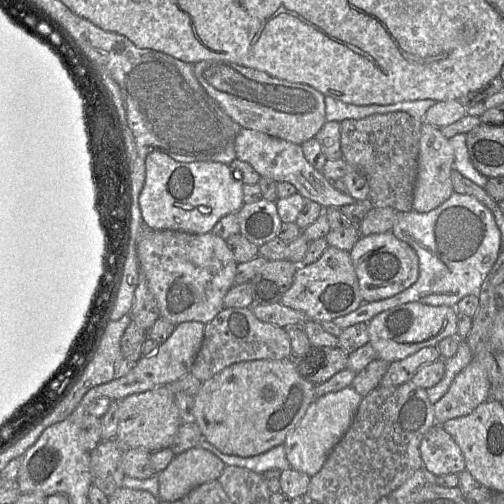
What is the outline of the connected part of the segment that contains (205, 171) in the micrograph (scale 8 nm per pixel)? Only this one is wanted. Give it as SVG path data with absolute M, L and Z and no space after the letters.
M156 151L146 157L145 164L146 179L139 205L150 230L209 233L222 217L238 213L245 204L244 183L234 179L234 171L227 164L211 161L181 163Z

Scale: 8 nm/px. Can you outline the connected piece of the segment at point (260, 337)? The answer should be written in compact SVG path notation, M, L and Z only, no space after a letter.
M250 307L223 308L205 325L205 335L190 373L205 382L225 368L243 361L281 360L291 356L290 337L283 327L259 320Z

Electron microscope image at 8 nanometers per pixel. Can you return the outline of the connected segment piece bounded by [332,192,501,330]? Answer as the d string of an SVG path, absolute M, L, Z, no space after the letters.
M456 192L429 212L399 212L391 232L416 252L419 260L418 279L395 296L363 302L353 312L333 319L342 330L358 323L369 323L379 313L409 302L456 308L456 304L467 295L479 297L481 285L501 249L501 232L492 212L474 196Z

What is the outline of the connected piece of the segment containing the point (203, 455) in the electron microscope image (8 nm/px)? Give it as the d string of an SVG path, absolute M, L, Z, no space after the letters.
M201 446L176 455L158 474L159 499L166 502L182 500L196 486L217 481L225 467L219 457Z

